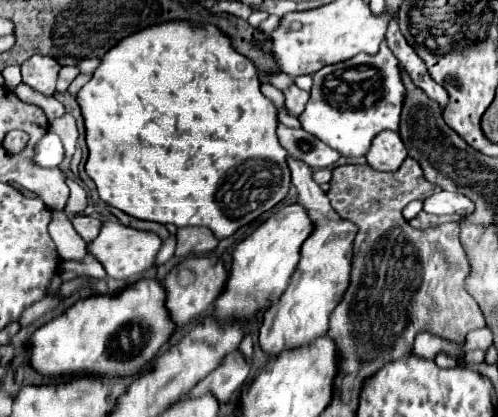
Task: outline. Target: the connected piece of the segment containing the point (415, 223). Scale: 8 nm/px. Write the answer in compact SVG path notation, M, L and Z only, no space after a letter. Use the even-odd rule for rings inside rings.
M420 212L416 218L410 220L410 226L424 230L424 228L438 226L438 224L444 224L444 222L460 222L460 216L432 216L432 214Z

